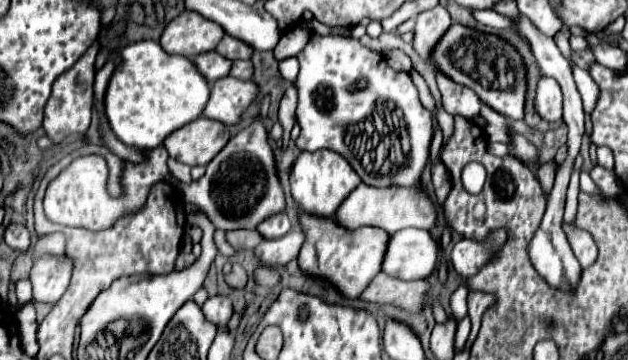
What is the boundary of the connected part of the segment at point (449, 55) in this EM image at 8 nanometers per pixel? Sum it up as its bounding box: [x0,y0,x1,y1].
[432,24,526,120]

